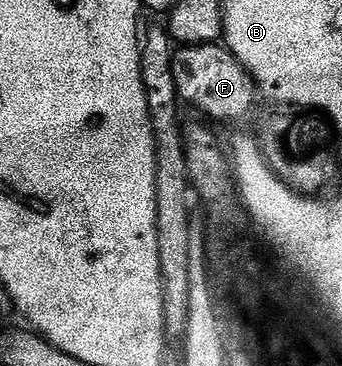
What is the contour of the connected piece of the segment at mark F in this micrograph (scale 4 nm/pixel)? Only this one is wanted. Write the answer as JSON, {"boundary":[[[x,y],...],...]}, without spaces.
{"boundary":[[[204,43],[198,47],[182,46],[173,57],[173,72],[175,73],[175,85],[177,94],[182,104],[190,103],[198,107],[205,115],[218,119],[221,123],[233,123],[241,119],[253,107],[253,102],[259,99],[256,83],[249,77],[249,72],[236,57],[231,54],[228,47],[217,43]]]}

